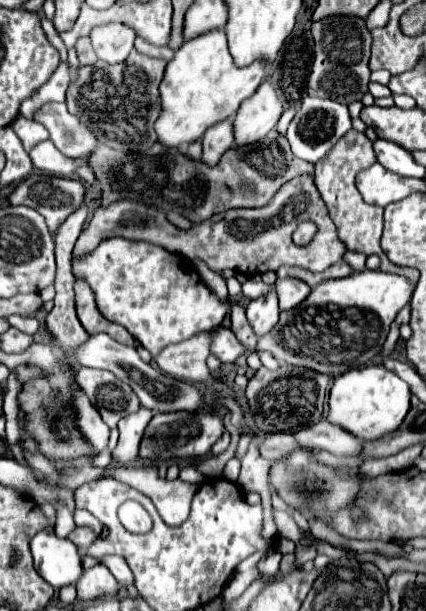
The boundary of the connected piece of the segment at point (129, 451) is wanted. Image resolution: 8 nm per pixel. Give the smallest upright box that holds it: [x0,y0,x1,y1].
[113,405,153,463]

